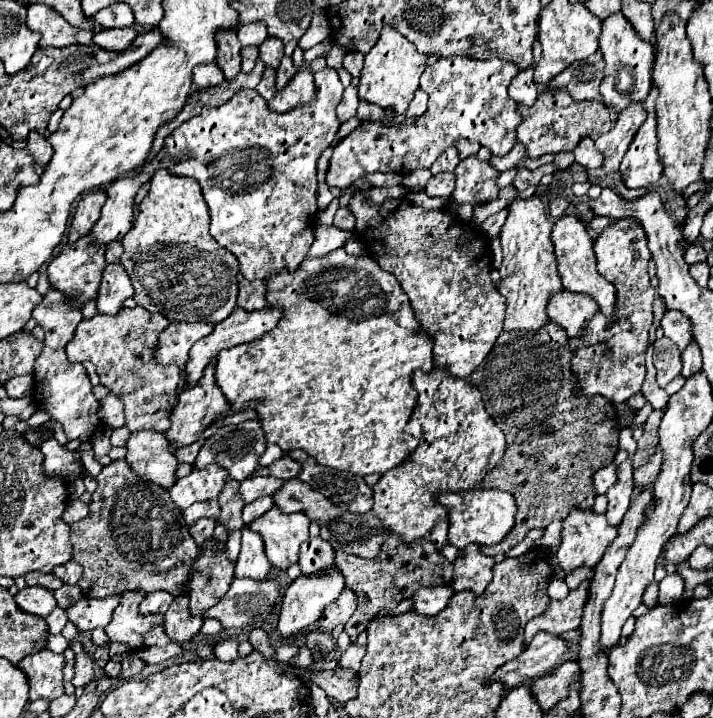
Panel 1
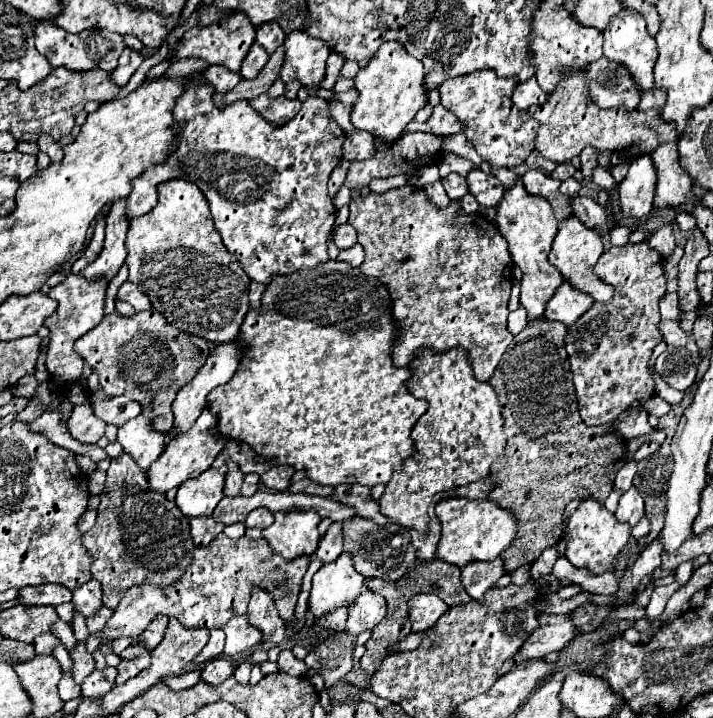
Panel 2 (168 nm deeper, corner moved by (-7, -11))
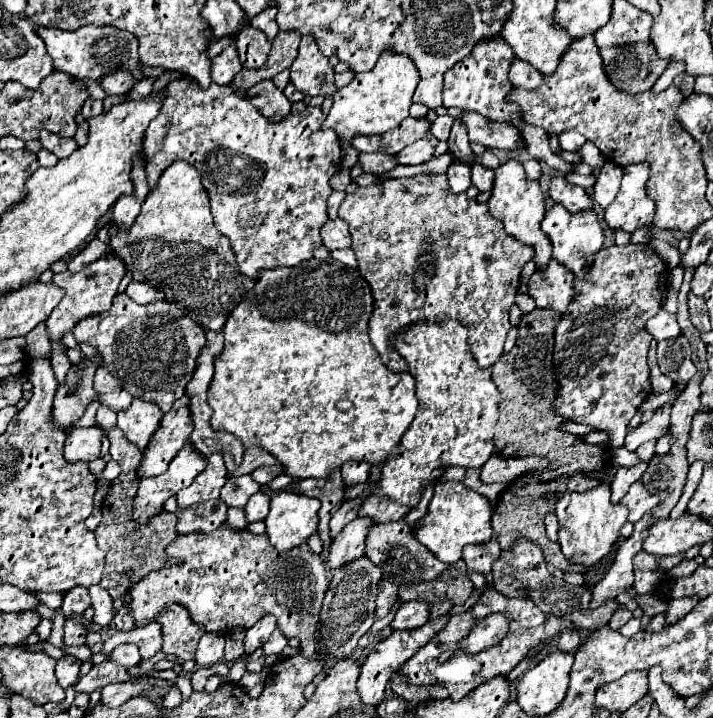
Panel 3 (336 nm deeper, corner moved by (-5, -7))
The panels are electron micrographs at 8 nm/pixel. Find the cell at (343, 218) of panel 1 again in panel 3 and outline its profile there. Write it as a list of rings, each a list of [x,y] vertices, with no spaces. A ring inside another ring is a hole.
[[[334,219],[334,221],[328,221],[324,227],[322,227],[322,243],[334,251],[334,249],[346,249],[350,247],[350,233],[348,233],[348,225],[342,221],[342,219]]]

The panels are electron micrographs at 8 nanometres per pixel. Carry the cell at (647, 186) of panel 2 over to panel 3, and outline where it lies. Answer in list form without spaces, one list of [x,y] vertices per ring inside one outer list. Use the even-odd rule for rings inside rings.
[[[636,163],[624,167],[622,187],[614,203],[606,209],[604,219],[610,229],[622,229],[626,233],[636,231],[652,223],[652,199],[646,193],[646,181],[650,177],[648,163]]]

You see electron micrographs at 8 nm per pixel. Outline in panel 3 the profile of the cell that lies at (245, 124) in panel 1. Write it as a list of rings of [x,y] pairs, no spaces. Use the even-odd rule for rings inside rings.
[[[192,77],[174,79],[166,87],[166,99],[158,117],[146,129],[144,153],[148,159],[148,187],[152,189],[162,171],[174,161],[188,161],[202,177],[202,185],[210,195],[214,225],[230,239],[244,275],[256,279],[262,269],[300,265],[312,259],[312,251],[322,245],[320,229],[328,221],[326,197],[332,193],[328,179],[340,171],[342,165],[340,139],[332,129],[320,127],[324,119],[326,115],[320,107],[308,105],[302,113],[290,113],[286,119],[270,123],[246,97],[234,93],[226,85],[220,87],[212,83],[208,89],[202,89]]]

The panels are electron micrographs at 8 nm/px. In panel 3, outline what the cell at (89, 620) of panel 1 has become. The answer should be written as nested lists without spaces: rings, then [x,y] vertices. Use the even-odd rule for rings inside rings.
[[[216,529],[208,535],[192,533],[192,535],[178,535],[176,543],[168,547],[168,567],[160,571],[148,573],[144,579],[140,579],[136,585],[130,589],[130,603],[128,603],[128,613],[134,619],[136,627],[142,627],[156,619],[160,611],[168,603],[178,603],[188,609],[190,617],[204,625],[206,631],[218,631],[218,633],[230,633],[234,627],[252,627],[256,619],[264,613],[272,613],[278,619],[280,631],[284,633],[286,639],[298,637],[302,651],[314,653],[318,645],[316,641],[316,627],[318,627],[318,611],[324,599],[324,593],[328,589],[328,567],[324,567],[324,559],[316,553],[310,551],[310,547],[298,545],[290,551],[278,553],[270,541],[268,535],[254,535],[248,529],[244,531],[232,531],[232,529]]]

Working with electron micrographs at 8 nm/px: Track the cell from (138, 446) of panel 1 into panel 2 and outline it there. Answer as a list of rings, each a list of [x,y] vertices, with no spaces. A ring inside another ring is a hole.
[[[138,415],[118,427],[118,443],[124,447],[124,453],[132,455],[136,463],[148,471],[148,467],[162,455],[166,437],[160,431],[154,431],[150,419]]]

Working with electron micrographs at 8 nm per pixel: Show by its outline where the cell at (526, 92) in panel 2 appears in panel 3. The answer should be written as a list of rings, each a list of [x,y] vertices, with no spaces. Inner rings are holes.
[[[516,59],[516,63],[512,63],[512,67],[510,67],[508,79],[510,79],[512,87],[516,87],[516,89],[528,89],[530,91],[530,89],[536,89],[544,77],[532,65]]]

